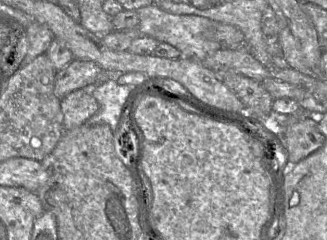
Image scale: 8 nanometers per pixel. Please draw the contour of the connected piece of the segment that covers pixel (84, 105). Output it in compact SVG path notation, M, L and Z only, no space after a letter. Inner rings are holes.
M84 87L69 93L60 100L60 107L65 131L84 125L99 110L99 104L92 94L92 87Z

